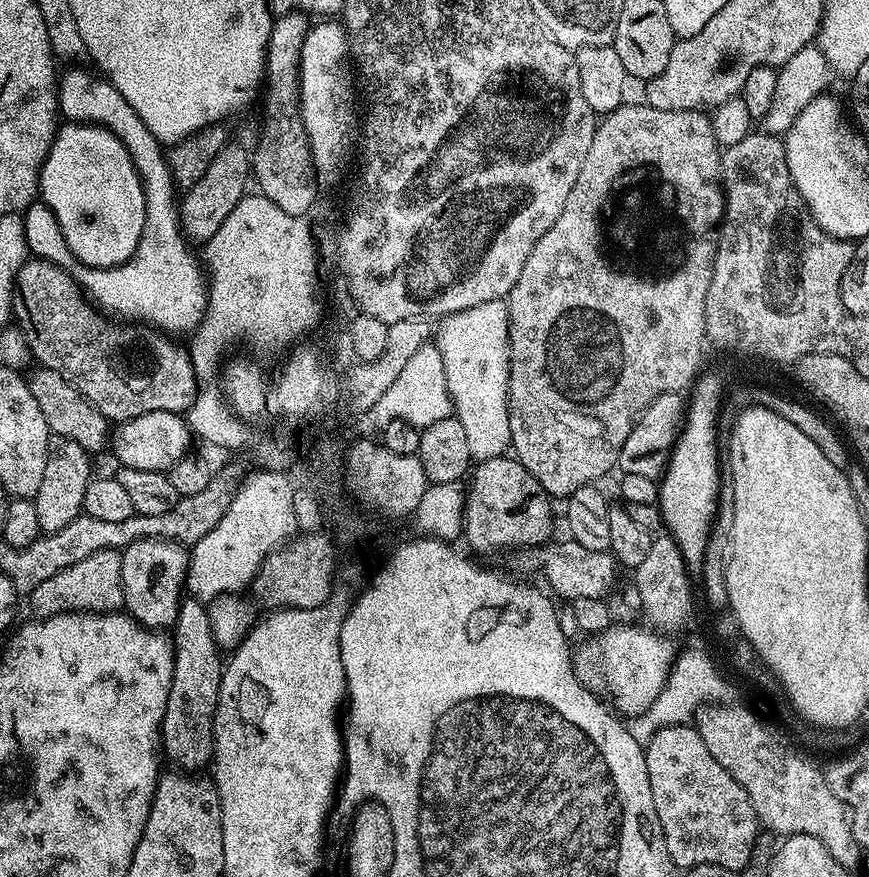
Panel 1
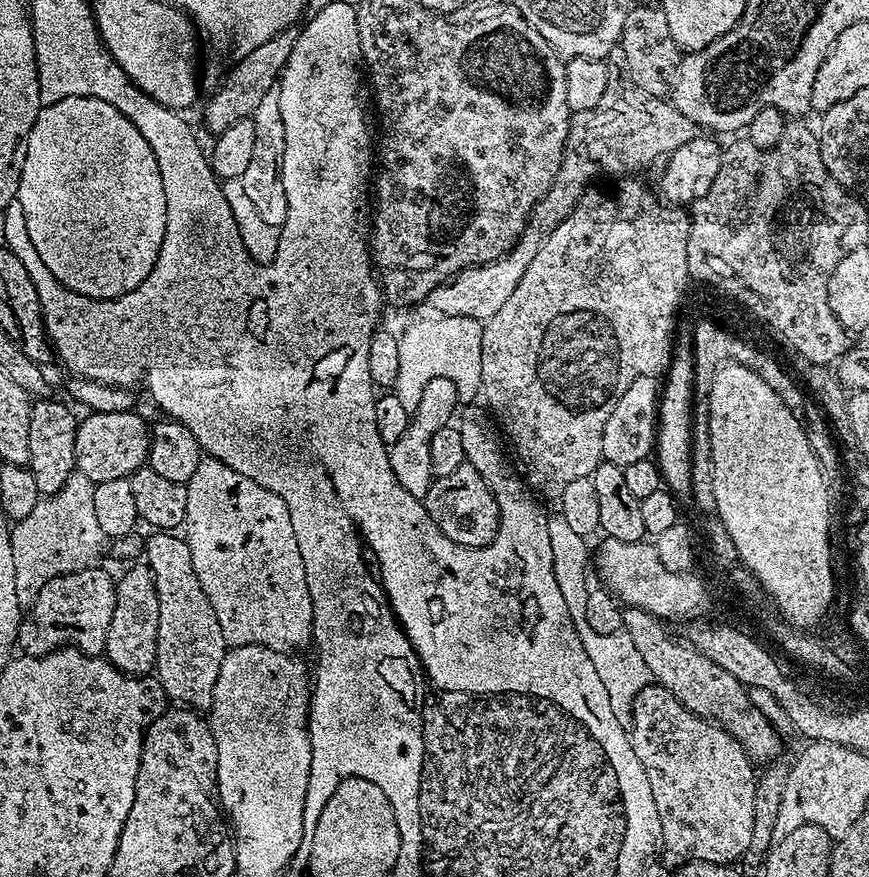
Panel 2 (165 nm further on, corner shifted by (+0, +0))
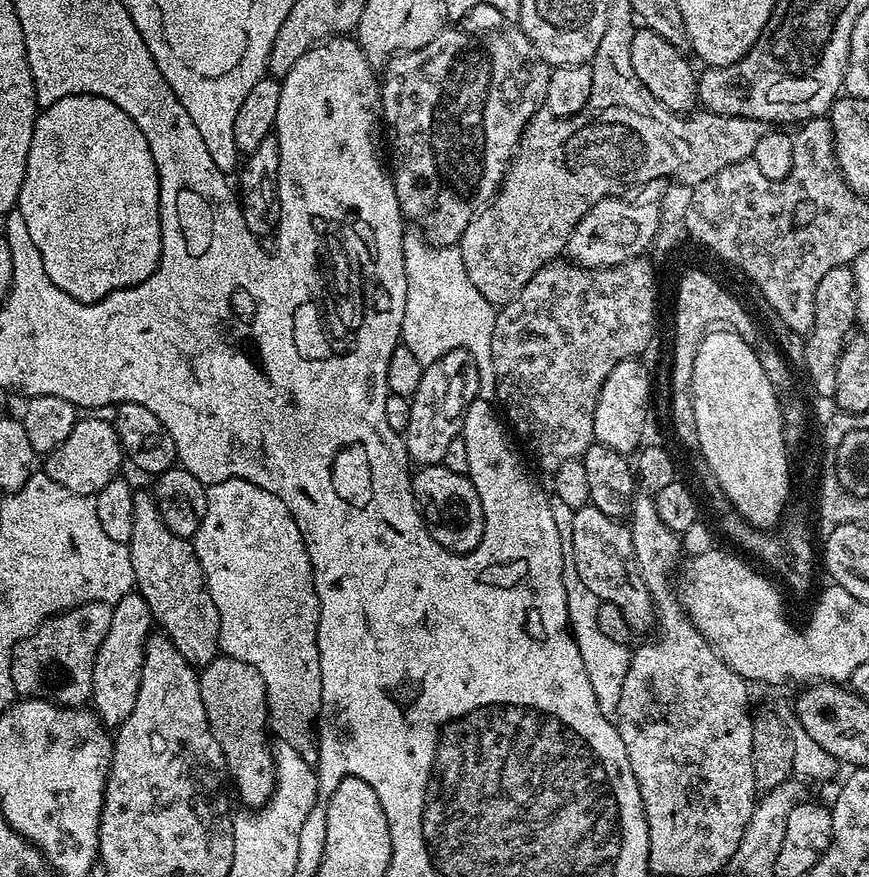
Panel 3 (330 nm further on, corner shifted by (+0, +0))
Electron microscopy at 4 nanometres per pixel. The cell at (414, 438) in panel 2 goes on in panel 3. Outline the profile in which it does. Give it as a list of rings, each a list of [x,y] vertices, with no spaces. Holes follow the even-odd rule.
[[[464,348],[450,350],[450,354],[442,354],[442,358],[425,367],[422,382],[418,382],[418,390],[410,398],[410,422],[402,434],[413,465],[443,464],[450,442],[461,435],[460,419],[470,402],[477,399],[479,391],[480,375],[476,360]]]

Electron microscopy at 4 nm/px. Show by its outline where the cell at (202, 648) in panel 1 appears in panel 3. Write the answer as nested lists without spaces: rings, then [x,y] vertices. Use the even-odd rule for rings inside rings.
[[[137,491],[134,495],[134,534],[127,546],[134,566],[135,591],[146,598],[153,621],[170,638],[178,654],[193,666],[209,664],[221,655],[218,606],[214,606],[214,598],[208,593],[196,549],[189,541],[166,530],[151,491]]]

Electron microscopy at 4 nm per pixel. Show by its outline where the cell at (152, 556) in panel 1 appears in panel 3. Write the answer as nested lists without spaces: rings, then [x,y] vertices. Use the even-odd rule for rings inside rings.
[[[127,592],[120,601],[112,605],[110,630],[106,630],[106,638],[102,638],[102,646],[98,646],[94,662],[90,701],[101,724],[109,730],[119,728],[122,722],[126,722],[126,718],[130,718],[130,710],[134,710],[142,678],[144,643],[148,641],[153,628],[152,611],[150,606],[146,606],[146,598],[142,598],[139,592]]]

